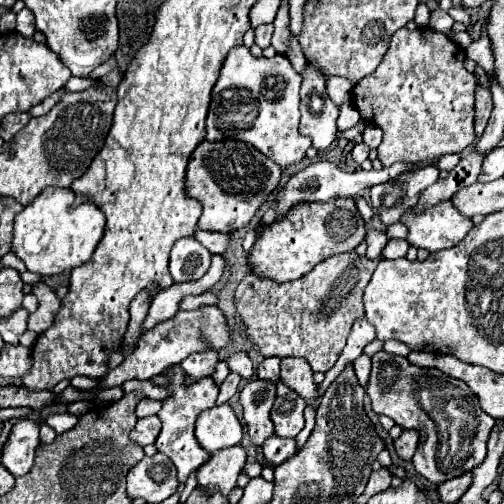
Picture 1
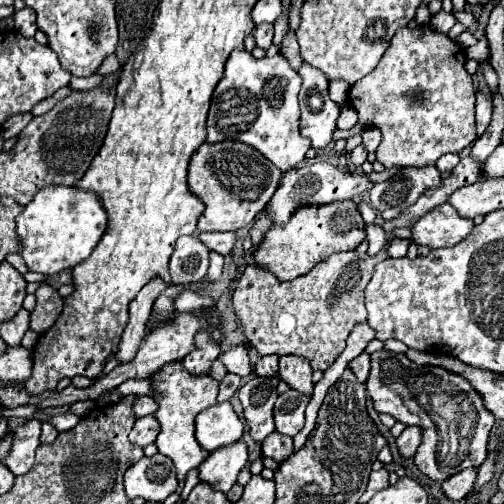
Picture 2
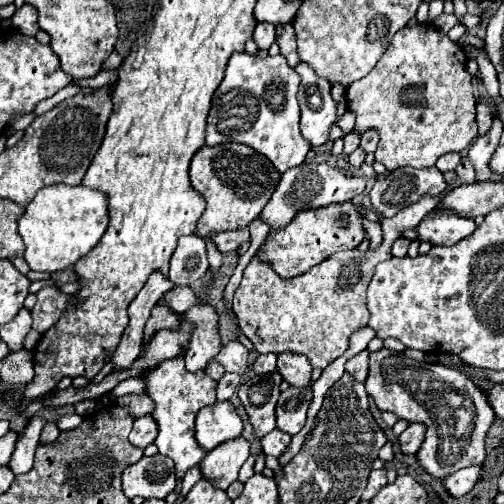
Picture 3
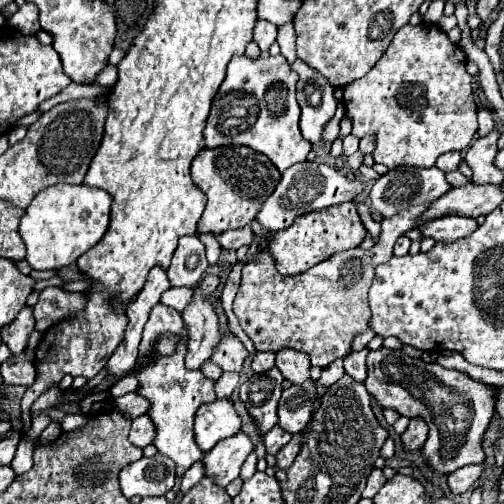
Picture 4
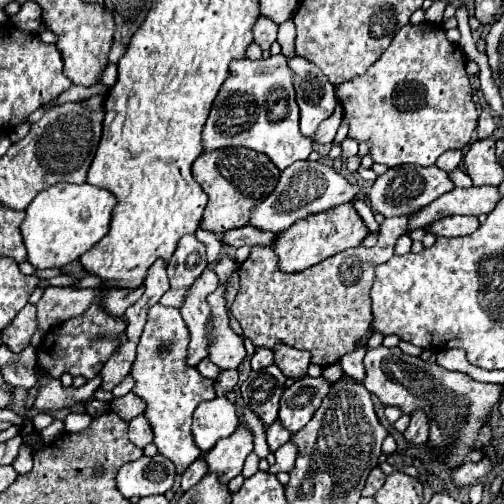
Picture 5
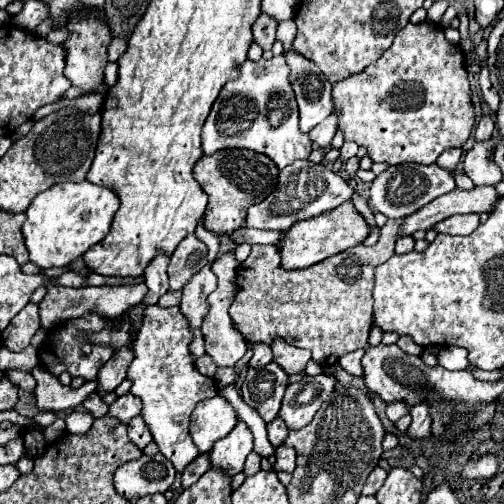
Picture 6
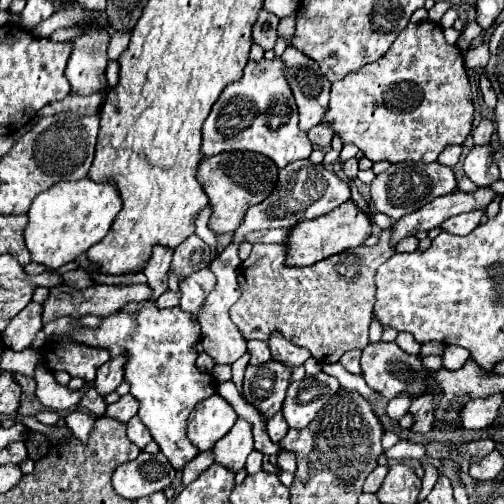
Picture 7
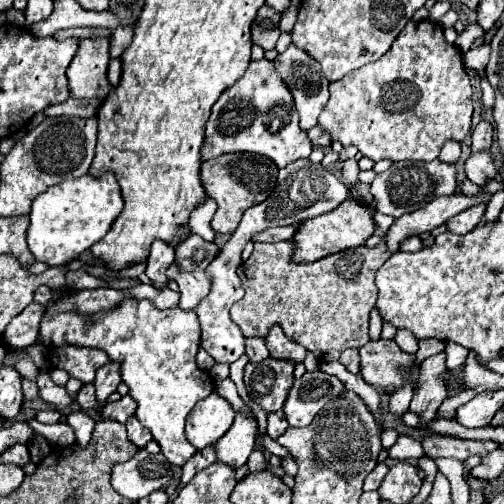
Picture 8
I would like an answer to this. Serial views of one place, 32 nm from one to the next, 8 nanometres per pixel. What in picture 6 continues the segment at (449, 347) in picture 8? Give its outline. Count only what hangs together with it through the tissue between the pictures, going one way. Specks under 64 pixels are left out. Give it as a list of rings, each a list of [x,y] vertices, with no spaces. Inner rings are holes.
[[[458,346],[442,348],[442,352],[438,354],[438,360],[440,360],[440,366],[448,368],[448,370],[464,370],[464,368],[468,368],[466,350],[458,348]]]

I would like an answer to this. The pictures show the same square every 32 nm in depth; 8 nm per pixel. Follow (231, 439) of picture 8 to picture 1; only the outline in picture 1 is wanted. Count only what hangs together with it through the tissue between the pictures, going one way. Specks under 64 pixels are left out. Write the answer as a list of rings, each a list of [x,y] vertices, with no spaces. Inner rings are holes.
[[[236,444],[234,448],[224,448],[220,452],[214,452],[212,458],[198,468],[198,486],[208,488],[208,492],[222,492],[226,496],[236,486],[236,478],[242,472],[244,464],[246,464],[246,450],[244,450],[242,444]]]

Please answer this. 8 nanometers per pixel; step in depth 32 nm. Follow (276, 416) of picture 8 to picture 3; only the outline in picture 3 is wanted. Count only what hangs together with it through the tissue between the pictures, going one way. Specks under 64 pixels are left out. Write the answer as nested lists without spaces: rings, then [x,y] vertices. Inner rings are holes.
[[[274,428],[272,432],[268,432],[268,436],[264,436],[262,440],[262,450],[264,454],[270,454],[270,456],[280,456],[290,444],[290,436],[286,432],[280,432],[278,428]]]

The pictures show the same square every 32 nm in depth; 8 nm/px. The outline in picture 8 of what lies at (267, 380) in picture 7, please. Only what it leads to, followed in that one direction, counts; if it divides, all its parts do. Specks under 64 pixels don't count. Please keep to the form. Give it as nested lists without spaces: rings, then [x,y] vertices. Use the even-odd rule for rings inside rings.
[[[272,356],[258,364],[248,362],[244,368],[244,384],[248,396],[266,412],[280,410],[294,382],[294,366],[294,360],[276,360]]]

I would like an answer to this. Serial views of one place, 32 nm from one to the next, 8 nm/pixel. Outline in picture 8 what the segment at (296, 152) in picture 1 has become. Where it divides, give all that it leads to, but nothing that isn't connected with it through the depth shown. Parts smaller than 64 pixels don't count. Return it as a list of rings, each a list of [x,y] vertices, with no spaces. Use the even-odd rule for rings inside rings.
[[[266,58],[258,62],[250,62],[246,74],[228,90],[222,92],[218,102],[212,106],[212,116],[206,124],[206,138],[202,146],[202,162],[218,158],[222,154],[232,154],[232,152],[252,152],[252,154],[262,154],[268,156],[270,160],[276,162],[278,168],[284,168],[286,164],[298,160],[298,158],[308,158],[312,152],[312,144],[306,136],[306,132],[298,126],[298,112],[294,108],[294,100],[286,84],[276,76],[274,64]]]

